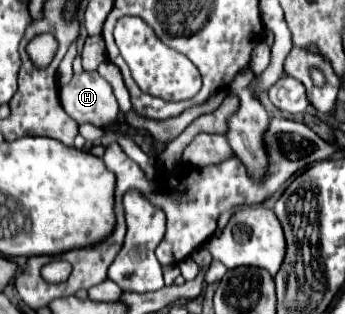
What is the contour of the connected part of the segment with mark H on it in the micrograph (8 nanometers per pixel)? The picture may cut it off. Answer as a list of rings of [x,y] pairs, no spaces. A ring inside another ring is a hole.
[[[83,71],[73,75],[73,79],[59,91],[63,109],[77,123],[93,123],[97,127],[107,127],[123,121],[113,89],[97,71]]]

